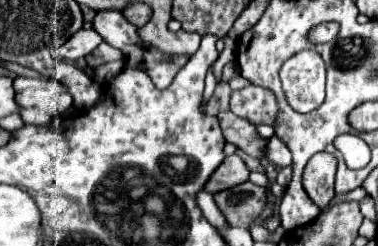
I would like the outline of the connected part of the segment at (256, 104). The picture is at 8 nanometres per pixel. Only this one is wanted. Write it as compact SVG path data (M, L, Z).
M248 86L232 92L230 110L254 126L268 124L276 128L278 124L278 100L272 92L266 92L266 88Z

